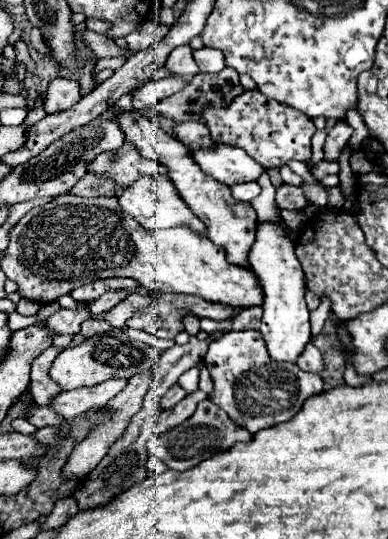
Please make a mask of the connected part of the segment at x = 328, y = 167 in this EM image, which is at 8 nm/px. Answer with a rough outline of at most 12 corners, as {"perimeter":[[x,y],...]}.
{"perimeter":[[324,160],[312,170],[316,180],[340,174],[340,166]]}

